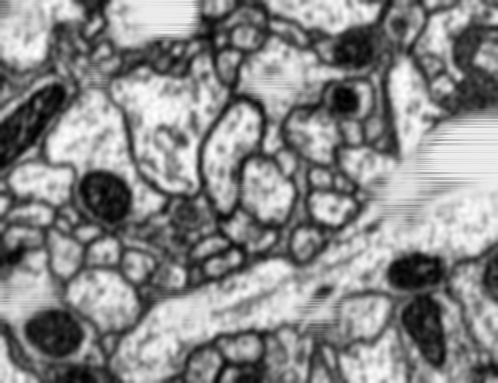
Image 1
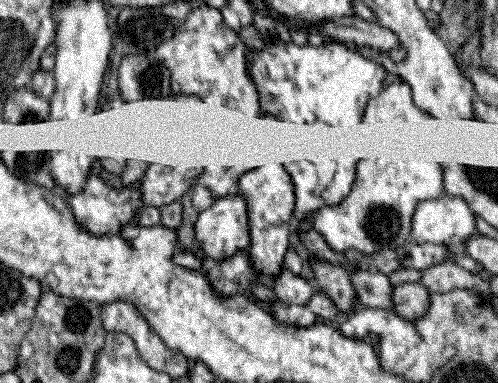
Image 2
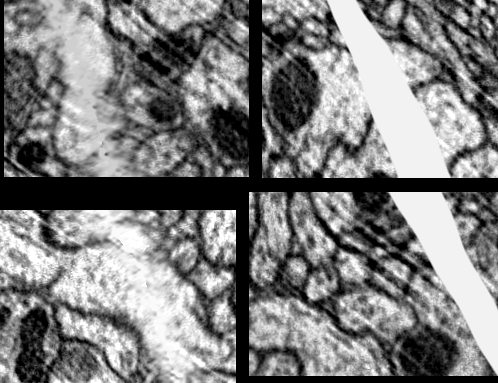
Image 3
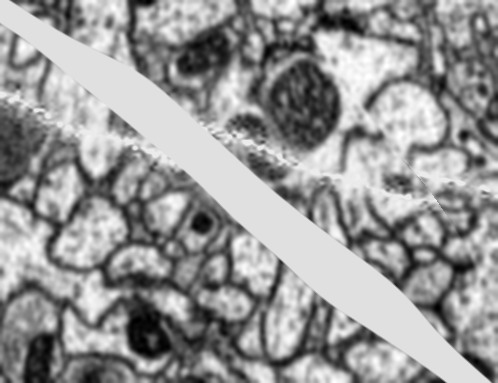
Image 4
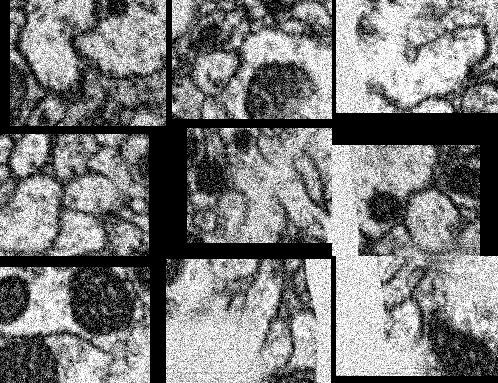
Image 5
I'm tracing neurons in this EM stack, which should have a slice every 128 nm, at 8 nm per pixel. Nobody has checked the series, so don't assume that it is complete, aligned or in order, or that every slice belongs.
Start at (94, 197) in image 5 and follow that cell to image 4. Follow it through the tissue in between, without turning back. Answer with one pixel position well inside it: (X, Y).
(163, 215)

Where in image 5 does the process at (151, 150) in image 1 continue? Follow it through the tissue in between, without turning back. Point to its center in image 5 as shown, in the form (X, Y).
(285, 87)

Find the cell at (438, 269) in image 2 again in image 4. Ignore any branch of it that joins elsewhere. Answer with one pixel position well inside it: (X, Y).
(460, 251)

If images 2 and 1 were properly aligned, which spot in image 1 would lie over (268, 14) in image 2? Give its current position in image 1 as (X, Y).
(222, 24)

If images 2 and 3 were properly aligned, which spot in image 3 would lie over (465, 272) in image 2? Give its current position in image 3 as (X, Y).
(496, 223)

